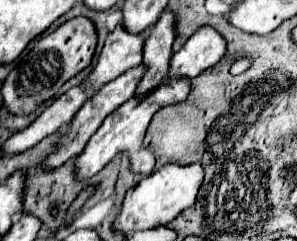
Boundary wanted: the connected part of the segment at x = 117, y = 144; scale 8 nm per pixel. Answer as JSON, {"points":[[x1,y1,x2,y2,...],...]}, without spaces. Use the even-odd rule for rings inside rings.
{"points":[[179,77,179,79,167,79,163,85,143,93,143,95,135,95,129,101,125,101,121,107,117,107,113,113,107,115,107,119,101,123,101,127,95,131,95,135,89,139,87,147,83,149,83,153,77,157,77,177,89,179,93,177,99,169,103,169,117,153,127,151,129,153,129,161,131,161,131,169,137,173,151,173,155,167,155,157,145,151,145,147,141,147,145,131,149,127,151,117,155,115,155,111,159,111,165,105,173,105,173,103,181,103,187,99,187,95,191,93,191,79,189,77]]}

